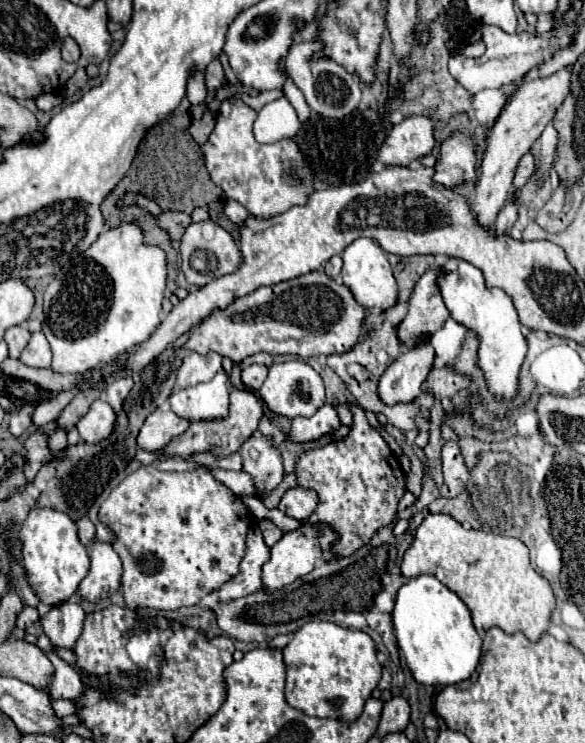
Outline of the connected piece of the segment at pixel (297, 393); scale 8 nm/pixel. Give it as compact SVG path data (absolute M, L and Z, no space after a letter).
M285 361L285 363L275 363L269 367L269 375L259 389L259 397L277 415L285 415L289 419L299 415L311 417L325 403L325 389L323 389L323 381L319 373L313 367L301 361Z

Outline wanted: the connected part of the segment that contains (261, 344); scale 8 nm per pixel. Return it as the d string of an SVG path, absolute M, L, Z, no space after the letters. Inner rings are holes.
M313 271L271 287L261 287L245 297L235 299L229 307L217 309L203 323L199 323L189 331L189 341L185 343L185 347L197 353L217 351L223 357L231 357L235 363L261 351L271 355L299 355L299 357L345 353L353 349L353 345L361 337L363 315L365 309L353 299L351 291L341 281L335 281L321 271Z

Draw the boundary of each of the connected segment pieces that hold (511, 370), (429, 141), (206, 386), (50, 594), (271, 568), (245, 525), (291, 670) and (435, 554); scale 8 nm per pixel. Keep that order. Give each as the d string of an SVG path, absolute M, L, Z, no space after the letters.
M455 257L447 259L437 283L451 317L479 337L477 365L483 371L487 391L495 399L513 401L519 393L519 371L527 355L527 339L521 333L521 323L511 297L501 289L487 289L483 273L475 265Z
M411 117L395 125L383 145L377 159L383 165L409 165L411 161L427 155L435 147L433 131L437 121L427 117Z
M221 369L207 383L197 383L197 385L187 387L187 389L173 389L169 403L171 403L171 409L179 417L183 417L187 421L215 421L215 419L223 419L229 413L229 375L225 373L225 369Z
M31 509L17 539L21 543L21 565L25 567L27 581L41 603L55 607L67 601L77 591L89 569L87 547L77 537L75 521L55 509Z
M301 525L297 531L283 535L283 539L271 547L271 557L261 569L261 581L263 581L261 589L265 593L273 593L277 589L283 589L289 583L293 583L295 579L311 573L315 559L331 557L329 549L335 539L337 539L337 535L325 525Z
M153 465L139 467L125 477L101 505L99 519L117 535L113 549L123 561L121 593L129 609L179 609L197 605L205 595L239 573L245 537L251 525L251 515L237 495L221 485L207 469L177 473L159 471Z
M311 621L299 627L293 633L291 643L283 647L283 663L287 667L287 703L305 715L337 719L343 723L353 723L361 717L365 701L371 697L381 679L381 665L377 661L375 641L363 631L347 629L331 621Z
M445 513L425 517L415 533L413 545L403 557L401 573L411 579L423 573L435 575L451 591L455 591L469 607L477 631L499 627L505 633L523 633L529 641L537 641L551 623L555 595L549 581L529 563L529 549L515 537L463 529Z

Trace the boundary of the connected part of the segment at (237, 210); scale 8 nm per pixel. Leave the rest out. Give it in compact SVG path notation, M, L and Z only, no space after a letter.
M227 201L225 203L225 215L235 223L235 225L245 225L249 213L243 205L239 205L237 201Z

